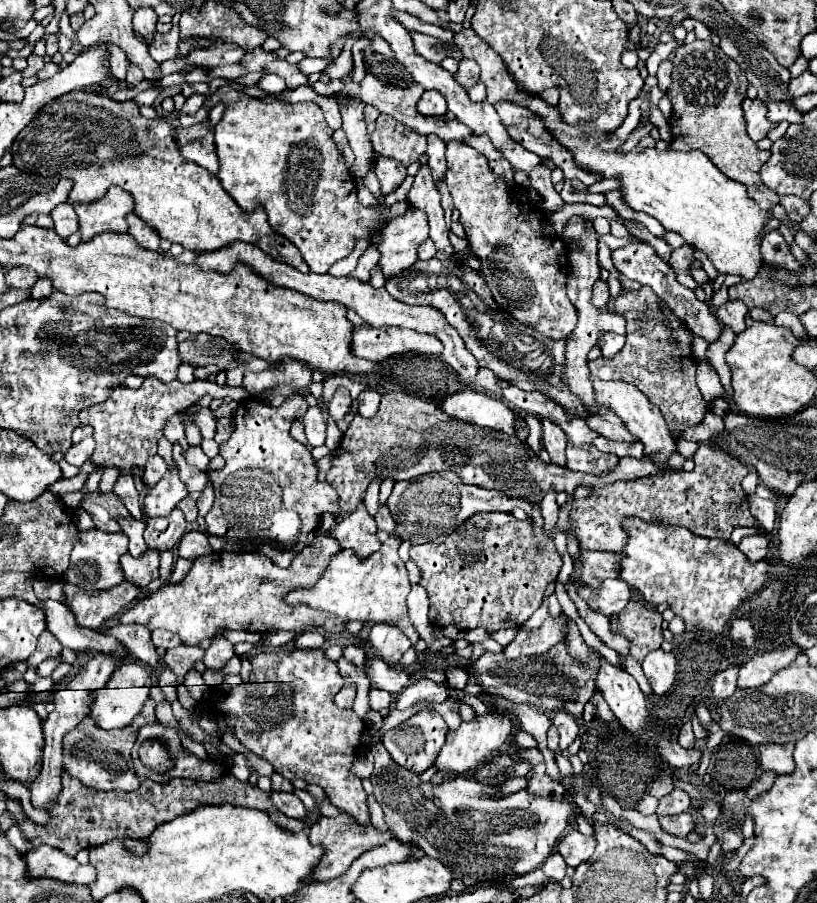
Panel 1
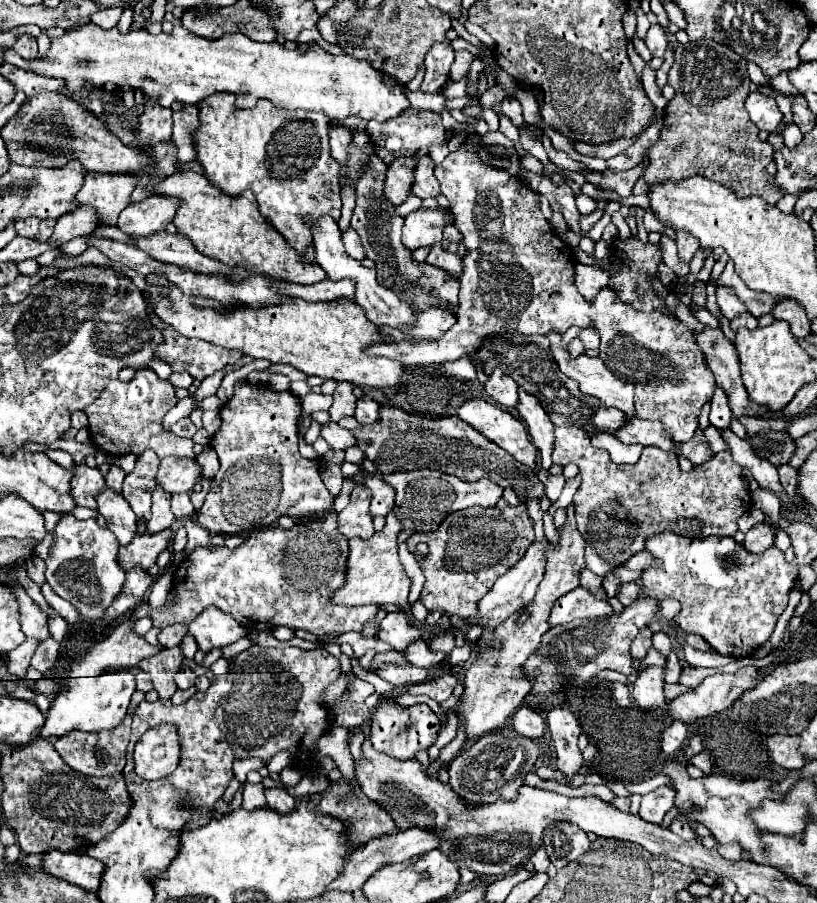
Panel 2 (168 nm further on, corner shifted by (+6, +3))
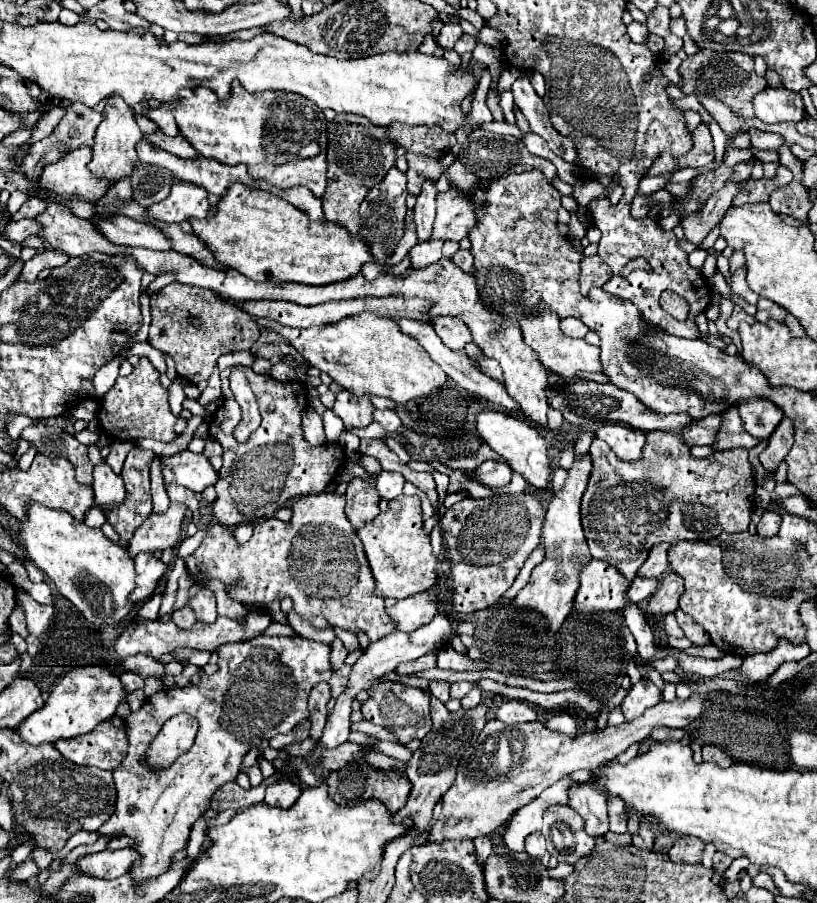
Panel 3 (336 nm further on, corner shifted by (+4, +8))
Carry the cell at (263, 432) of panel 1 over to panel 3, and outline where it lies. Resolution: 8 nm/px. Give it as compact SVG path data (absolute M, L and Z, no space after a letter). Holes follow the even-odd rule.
M232 369L220 373L224 403L214 413L214 419L210 423L210 437L224 447L224 465L218 471L220 479L214 485L218 497L210 505L210 513L220 525L228 527L274 517L276 511L294 497L324 493L344 461L344 451L338 451L338 445L326 443L310 447L304 441L300 421L302 411L308 406L305 384L300 381L280 383L270 375L256 375L252 369L246 371L246 377L260 405L262 425L248 437L246 443L236 441L234 429L240 421L240 405L230 391L230 373Z

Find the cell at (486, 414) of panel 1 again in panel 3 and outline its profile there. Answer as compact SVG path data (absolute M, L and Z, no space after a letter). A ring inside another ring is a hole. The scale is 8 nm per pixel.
M482 409L476 417L476 429L480 433L480 437L484 439L484 443L488 443L496 453L500 453L508 465L512 467L512 471L524 475L524 479L538 487L538 489L546 489L548 481L550 481L550 459L548 459L548 443L546 439L524 419L516 417L516 415L508 415L502 411L494 411L494 409Z

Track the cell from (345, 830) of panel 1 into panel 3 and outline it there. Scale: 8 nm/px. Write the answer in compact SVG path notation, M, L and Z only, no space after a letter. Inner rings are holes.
M360 759L340 771L332 771L326 779L328 783L328 791L330 797L338 803L338 805L356 805L356 803L364 803L368 799L380 799L384 803L384 807L388 807L388 811L392 811L392 815L396 811L400 811L406 805L408 793L410 793L410 781L406 779L406 775L396 773L396 771L378 771L374 767L370 767L368 763L360 763Z

